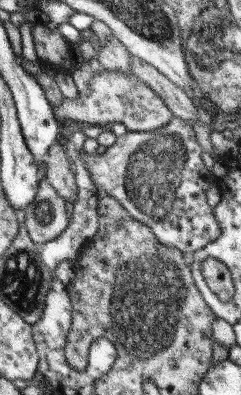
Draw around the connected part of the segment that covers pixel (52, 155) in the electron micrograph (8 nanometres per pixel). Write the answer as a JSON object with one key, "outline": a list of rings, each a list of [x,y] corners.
{"outline":[[[53,143],[47,151],[44,179],[54,189],[54,192],[64,201],[76,200],[75,177],[70,171],[71,162],[67,158],[64,144]]]}

